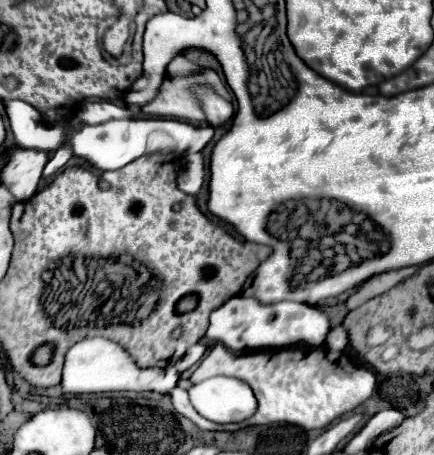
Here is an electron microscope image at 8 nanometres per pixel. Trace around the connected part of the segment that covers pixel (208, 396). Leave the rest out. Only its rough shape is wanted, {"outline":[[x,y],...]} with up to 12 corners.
{"outline":[[228,377],[192,385],[192,407],[214,423],[240,423],[258,409],[250,385]]}

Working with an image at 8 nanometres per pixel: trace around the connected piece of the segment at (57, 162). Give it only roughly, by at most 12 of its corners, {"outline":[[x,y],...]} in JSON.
{"outline":[[60,145],[44,167],[44,177],[62,169],[70,157],[72,147]]}

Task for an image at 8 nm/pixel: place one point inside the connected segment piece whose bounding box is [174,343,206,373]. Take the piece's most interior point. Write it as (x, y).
(194, 354)

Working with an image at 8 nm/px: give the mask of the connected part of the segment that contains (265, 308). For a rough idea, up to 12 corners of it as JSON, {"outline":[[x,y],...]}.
{"outline":[[236,295],[206,337],[233,353],[324,345],[316,307]]}

